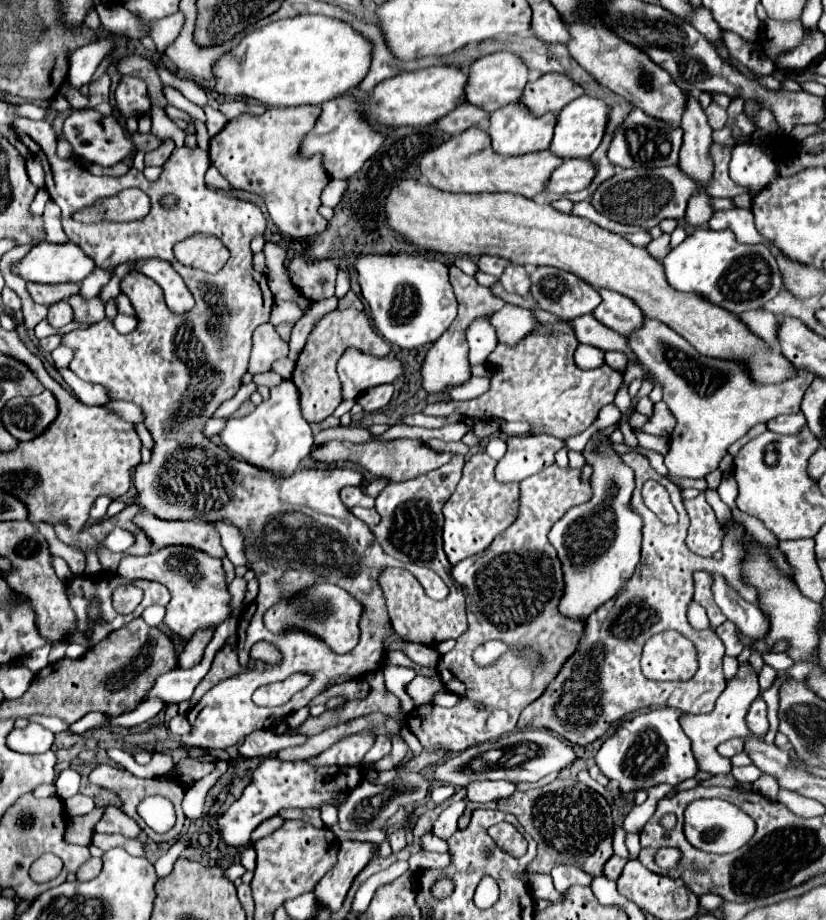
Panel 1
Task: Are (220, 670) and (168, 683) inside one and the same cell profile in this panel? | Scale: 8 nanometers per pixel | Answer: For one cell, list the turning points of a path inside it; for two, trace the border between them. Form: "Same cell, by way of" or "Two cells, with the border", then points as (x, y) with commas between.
Two cells, with the border (179, 704), (183, 701), (190, 701), (195, 688), (210, 670), (212, 661), (214, 661), (214, 657), (220, 649)

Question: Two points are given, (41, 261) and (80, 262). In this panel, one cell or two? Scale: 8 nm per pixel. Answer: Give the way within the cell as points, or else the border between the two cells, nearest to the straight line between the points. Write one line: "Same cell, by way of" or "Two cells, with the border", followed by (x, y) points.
Same cell, by way of (60, 261)

